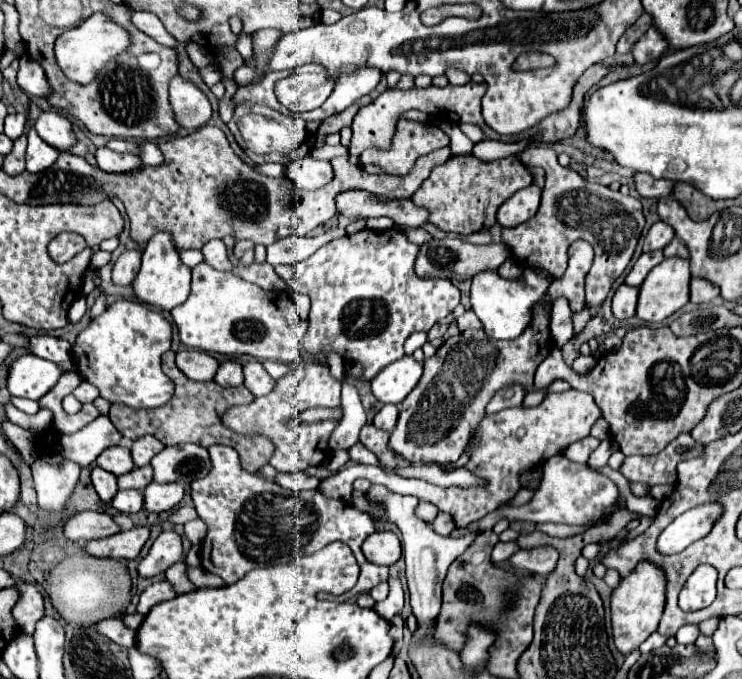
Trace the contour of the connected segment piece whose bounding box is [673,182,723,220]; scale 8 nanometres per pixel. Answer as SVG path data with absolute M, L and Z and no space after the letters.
M677 182L673 196L677 198L677 202L685 206L685 210L693 220L705 220L715 210L723 210L723 200L711 200L709 196L701 194L697 188L689 186L687 182Z

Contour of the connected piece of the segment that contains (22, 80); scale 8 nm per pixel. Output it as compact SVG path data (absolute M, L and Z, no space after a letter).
M27 58L23 62L19 62L19 72L17 72L17 84L21 86L23 92L33 94L33 96L49 96L51 94L51 86L45 78L45 70L41 68L39 62Z

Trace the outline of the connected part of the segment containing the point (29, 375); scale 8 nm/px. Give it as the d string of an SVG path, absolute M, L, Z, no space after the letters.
M27 354L17 358L11 364L11 372L7 378L7 388L11 396L39 400L61 376L61 370L57 364L43 360L39 356Z

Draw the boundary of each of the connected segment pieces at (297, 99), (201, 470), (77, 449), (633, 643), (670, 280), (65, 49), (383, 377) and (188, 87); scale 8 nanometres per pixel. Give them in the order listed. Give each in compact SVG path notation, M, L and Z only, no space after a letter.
M293 74L289 78L279 80L277 86L275 86L277 98L295 114L319 108L329 98L331 90L333 90L333 80L331 78L321 78L321 74Z
M199 444L169 446L153 456L151 466L157 482L177 482L189 486L193 480L203 478L211 470L211 458L207 448Z
M99 416L73 434L57 436L55 446L63 458L79 464L81 468L87 468L105 448L119 444L119 440L121 434L113 426L109 416Z
M641 560L637 564L637 568L621 582L621 586L613 592L611 596L611 622L613 622L613 638L615 638L615 646L619 648L619 652L629 654L635 648L639 648L639 644L657 630L663 608L665 608L665 590L667 590L667 578L665 572L647 562Z
M665 258L661 266L655 266L639 290L637 302L637 318L643 322L663 322L673 312L683 308L689 302L689 262L683 258Z
M93 14L83 24L63 32L57 38L55 56L57 64L67 74L67 78L73 78L73 82L89 84L97 76L101 66L105 66L105 62L113 58L113 54L121 54L121 50L125 50L127 44L129 44L129 34L125 34L125 30L121 30L115 22L109 22L105 14Z
M403 356L371 380L373 396L383 404L399 404L419 384L421 374L423 362L417 362L413 356Z
M177 74L173 76L169 84L169 92L171 92L171 104L175 110L175 118L183 128L195 130L209 122L211 104L207 96L193 82Z

